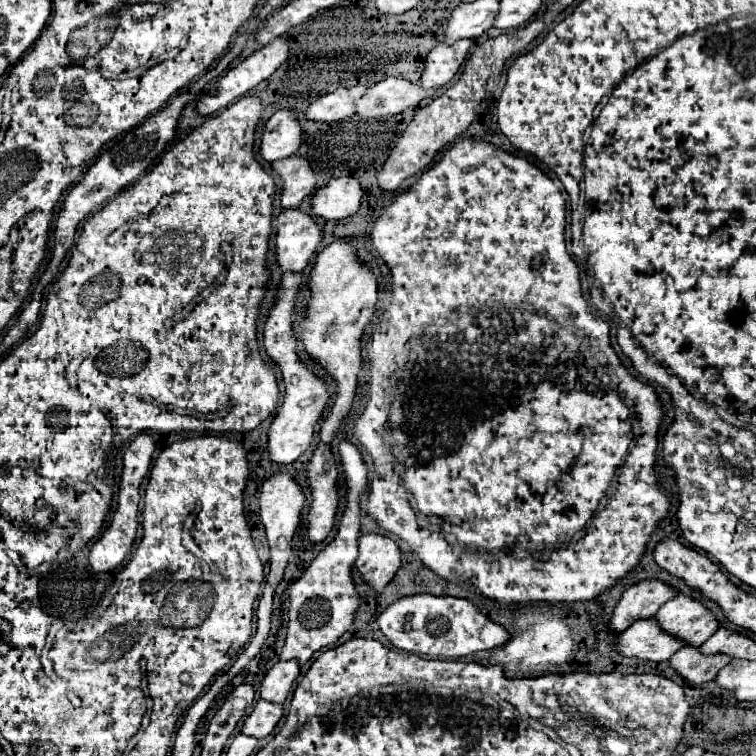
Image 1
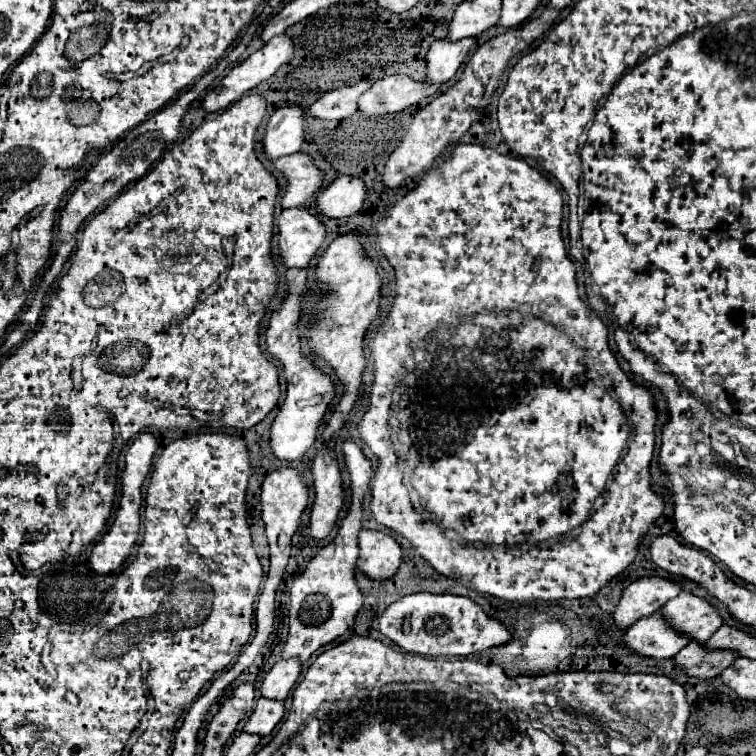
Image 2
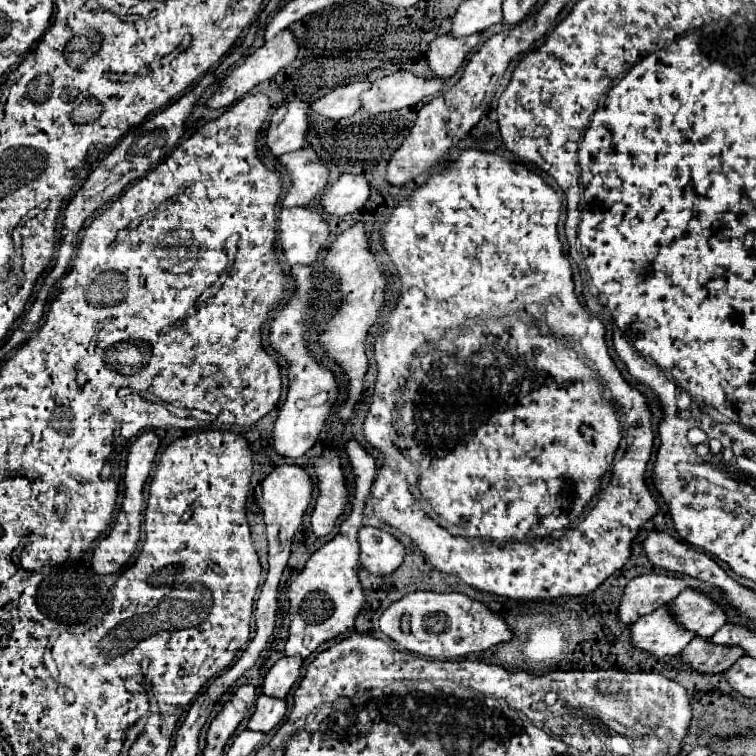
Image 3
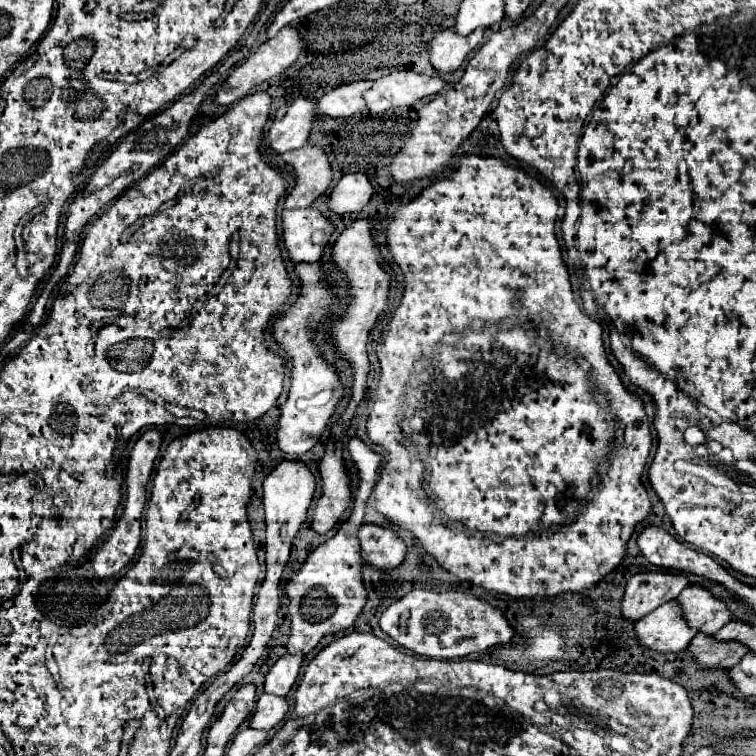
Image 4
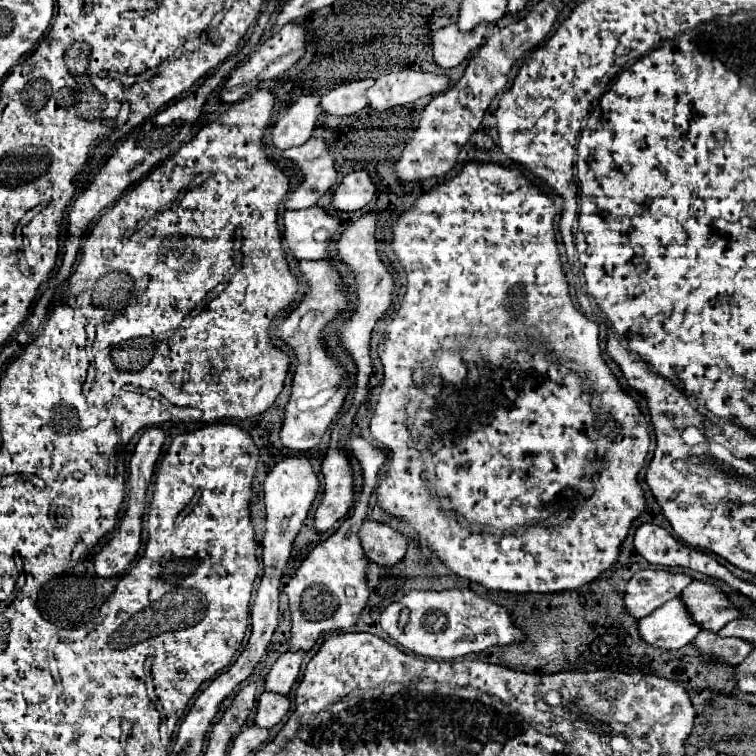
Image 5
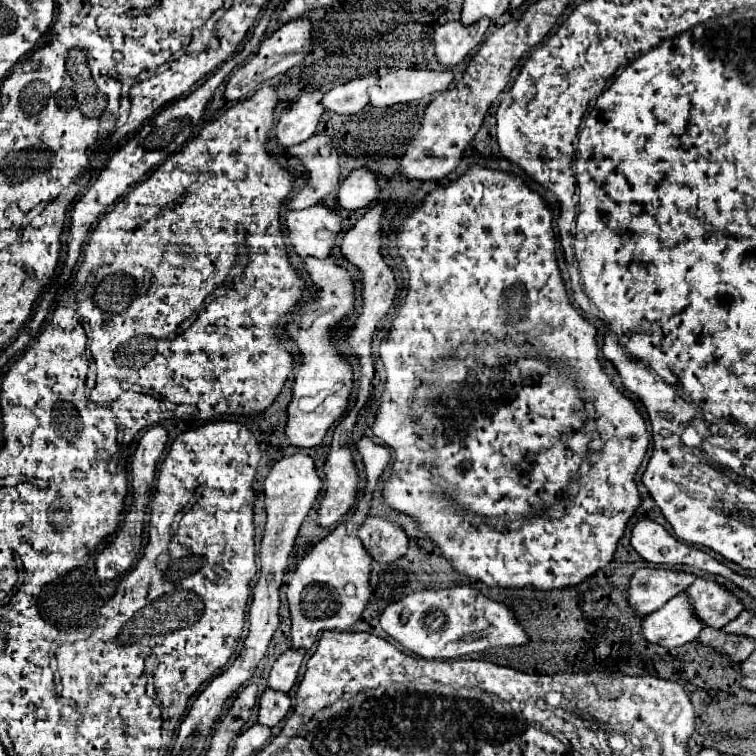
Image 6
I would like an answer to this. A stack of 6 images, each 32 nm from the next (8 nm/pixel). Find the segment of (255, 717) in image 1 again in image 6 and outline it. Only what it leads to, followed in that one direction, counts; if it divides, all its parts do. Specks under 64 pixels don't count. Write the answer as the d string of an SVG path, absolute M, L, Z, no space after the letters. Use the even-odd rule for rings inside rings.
M268 688L260 696L260 710L258 710L258 722L276 726L290 710L290 696L286 692L276 692Z

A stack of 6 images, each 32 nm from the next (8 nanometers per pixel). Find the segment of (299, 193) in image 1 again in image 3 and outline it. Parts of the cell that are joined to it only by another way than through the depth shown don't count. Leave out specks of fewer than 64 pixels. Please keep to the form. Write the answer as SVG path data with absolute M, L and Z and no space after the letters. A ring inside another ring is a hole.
M300 148L296 152L288 152L280 156L280 162L288 168L292 176L292 188L282 202L284 208L308 206L314 198L322 196L324 190L328 188L330 170L326 162L318 156L318 150Z

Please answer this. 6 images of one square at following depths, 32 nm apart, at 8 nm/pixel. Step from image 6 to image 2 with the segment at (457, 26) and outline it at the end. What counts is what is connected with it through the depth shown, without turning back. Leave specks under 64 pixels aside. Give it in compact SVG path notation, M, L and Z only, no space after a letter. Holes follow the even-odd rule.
M448 38L436 40L426 54L426 64L428 64L426 82L444 84L450 78L454 78L460 64L476 44L478 44L478 38L462 38L454 42Z

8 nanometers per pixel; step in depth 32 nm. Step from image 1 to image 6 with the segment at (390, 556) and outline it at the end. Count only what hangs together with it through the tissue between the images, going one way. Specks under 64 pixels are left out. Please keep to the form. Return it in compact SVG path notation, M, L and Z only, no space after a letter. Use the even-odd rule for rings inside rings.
M368 516L358 530L358 536L370 556L378 562L394 562L396 558L402 558L410 542L402 526L384 516Z

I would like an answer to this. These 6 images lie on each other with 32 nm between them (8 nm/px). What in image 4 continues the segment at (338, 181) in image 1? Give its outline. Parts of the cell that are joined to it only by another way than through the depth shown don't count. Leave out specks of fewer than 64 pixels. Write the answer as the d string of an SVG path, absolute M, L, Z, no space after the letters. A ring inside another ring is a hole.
M348 172L340 178L340 182L332 188L328 206L338 216L360 212L372 198L374 186L370 184L364 172Z

